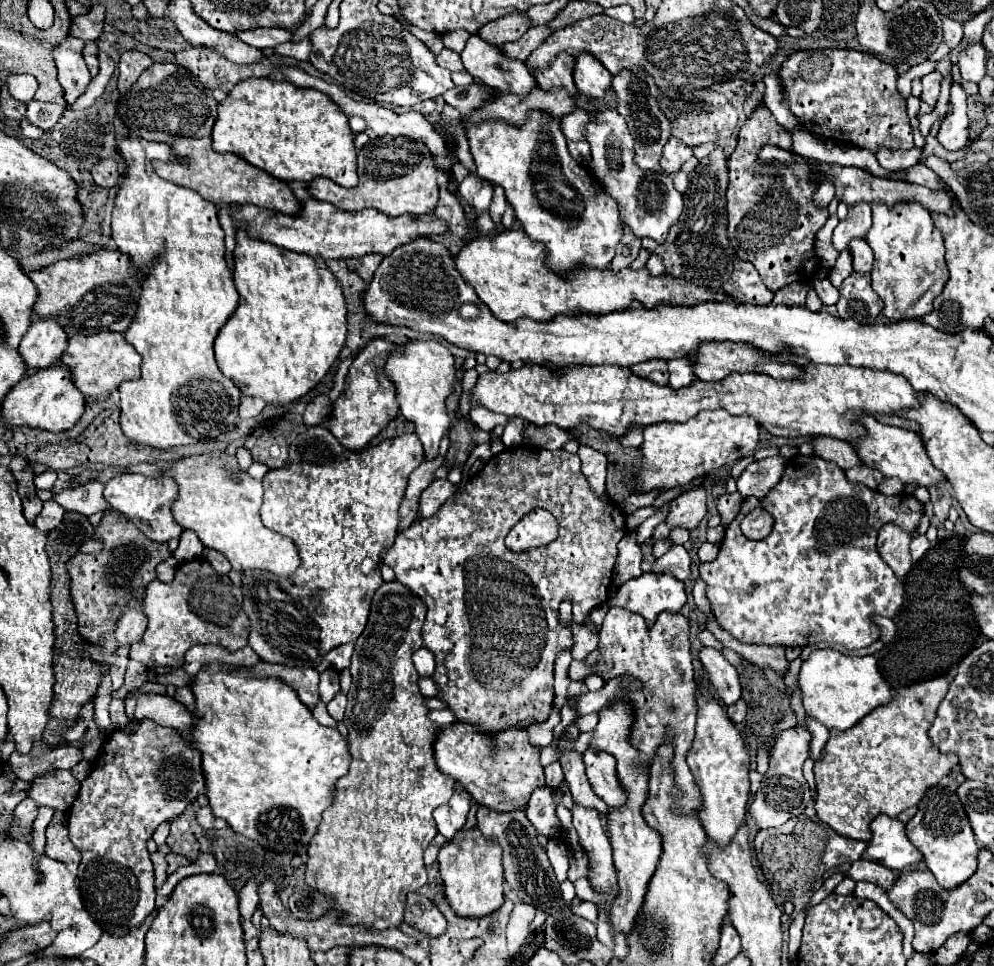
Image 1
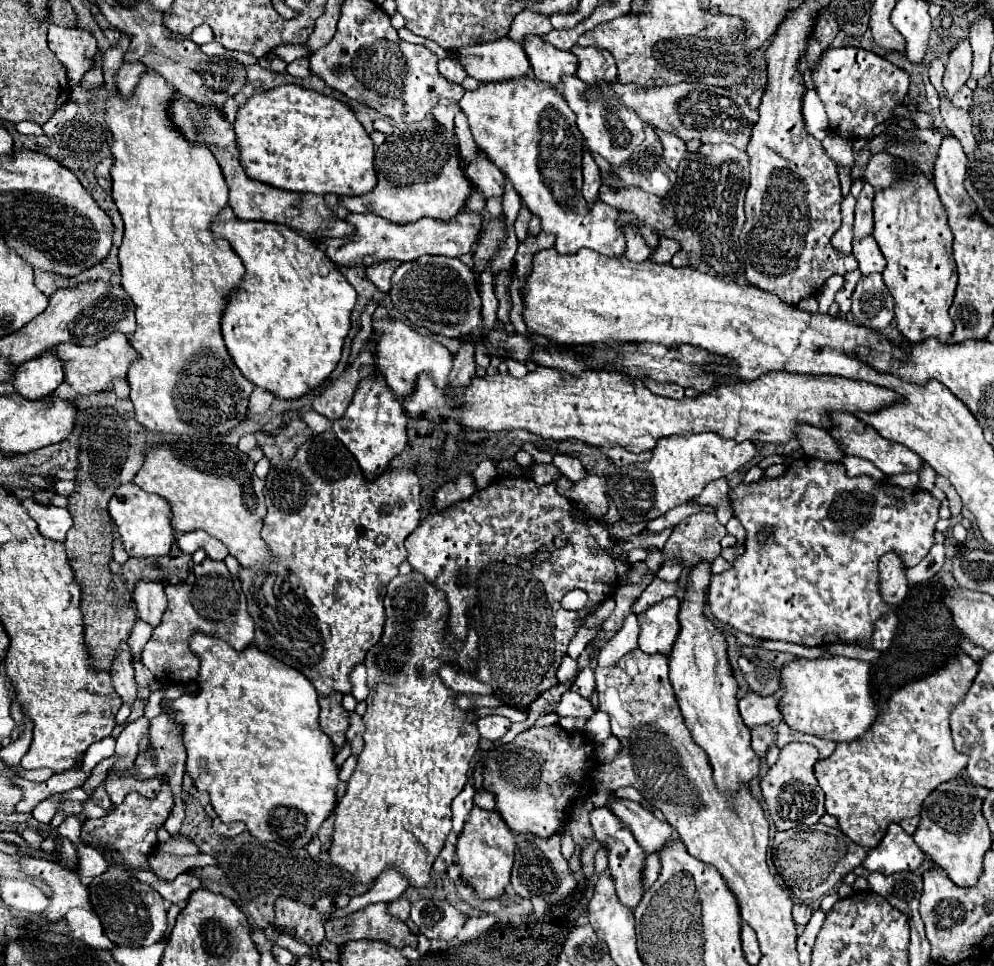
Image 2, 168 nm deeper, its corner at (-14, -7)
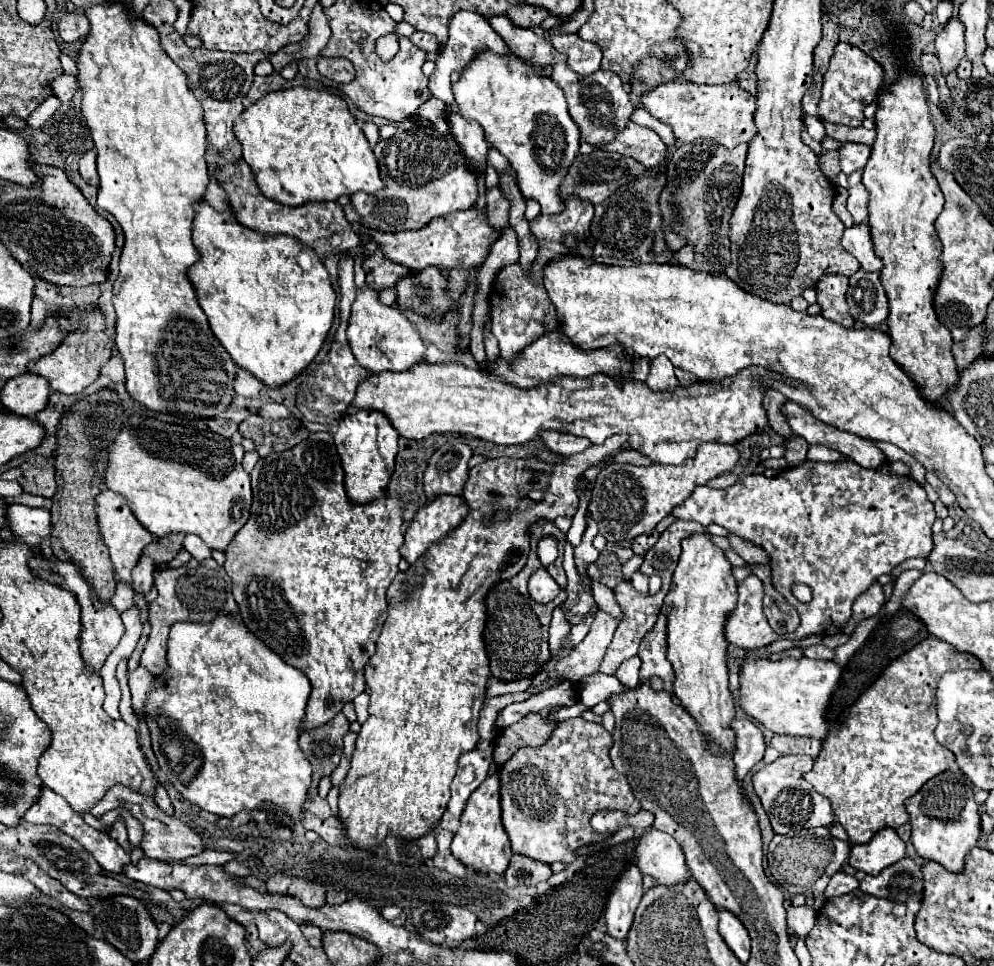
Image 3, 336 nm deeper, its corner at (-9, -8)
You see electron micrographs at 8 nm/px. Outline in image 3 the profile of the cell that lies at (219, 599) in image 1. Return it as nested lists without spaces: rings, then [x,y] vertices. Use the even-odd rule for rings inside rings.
[[[191,558],[181,568],[165,568],[159,576],[155,576],[155,584],[159,596],[149,608],[151,634],[141,656],[141,666],[147,668],[153,676],[161,676],[163,670],[167,670],[167,638],[173,622],[213,622],[217,616],[239,614],[239,604],[231,594],[231,578],[227,576],[225,568],[219,566],[213,558],[205,562],[197,562]]]

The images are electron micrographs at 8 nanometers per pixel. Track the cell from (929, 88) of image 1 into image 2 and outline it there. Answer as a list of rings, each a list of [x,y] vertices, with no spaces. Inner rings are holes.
[[[962,39],[958,45],[952,47],[946,61],[944,87],[948,91],[948,97],[952,97],[966,83],[966,79],[970,77],[970,67],[972,67],[972,47],[968,39]]]

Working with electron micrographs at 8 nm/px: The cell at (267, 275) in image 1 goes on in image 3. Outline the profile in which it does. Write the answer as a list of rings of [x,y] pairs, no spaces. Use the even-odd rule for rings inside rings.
[[[207,202],[195,206],[193,244],[201,258],[189,268],[189,280],[195,286],[199,306],[209,318],[215,338],[229,352],[233,362],[251,372],[269,388],[281,388],[299,376],[323,348],[335,318],[337,292],[329,280],[327,268],[315,252],[285,234],[259,234],[239,224],[231,212],[215,212]]]

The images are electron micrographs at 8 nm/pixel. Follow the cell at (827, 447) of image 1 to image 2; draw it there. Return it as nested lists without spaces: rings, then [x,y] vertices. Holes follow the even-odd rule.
[[[798,425],[796,439],[808,457],[816,457],[822,461],[840,461],[844,455],[836,441],[832,441],[832,437],[824,429],[812,425]]]

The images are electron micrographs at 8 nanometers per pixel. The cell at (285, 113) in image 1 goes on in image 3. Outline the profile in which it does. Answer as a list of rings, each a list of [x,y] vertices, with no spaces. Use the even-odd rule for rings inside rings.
[[[301,86],[277,90],[243,110],[233,124],[233,132],[243,146],[243,160],[249,164],[259,190],[285,206],[337,200],[339,196],[351,196],[359,190],[373,194],[383,188],[373,150],[341,96]]]

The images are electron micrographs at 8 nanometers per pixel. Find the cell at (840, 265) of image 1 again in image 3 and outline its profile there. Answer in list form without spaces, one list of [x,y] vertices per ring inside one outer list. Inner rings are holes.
[[[823,276],[817,282],[817,302],[821,304],[821,316],[839,322],[843,326],[853,326],[849,316],[849,306],[845,302],[845,292],[849,288],[849,278],[845,276]]]

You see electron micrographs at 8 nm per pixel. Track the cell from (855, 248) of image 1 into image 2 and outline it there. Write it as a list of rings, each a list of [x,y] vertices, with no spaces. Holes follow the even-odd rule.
[[[872,235],[864,237],[864,239],[854,239],[852,245],[854,245],[854,257],[858,259],[860,271],[864,275],[880,273],[886,267],[886,259],[884,259],[884,255]]]

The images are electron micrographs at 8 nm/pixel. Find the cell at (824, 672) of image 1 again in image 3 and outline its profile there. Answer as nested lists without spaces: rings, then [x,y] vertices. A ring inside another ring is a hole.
[[[751,654],[743,666],[741,672],[741,708],[751,714],[755,720],[759,720],[765,728],[769,728],[775,734],[789,734],[789,736],[809,736],[823,740],[829,734],[829,718],[827,708],[831,704],[831,698],[835,690],[839,688],[843,676],[843,666],[839,666],[835,660],[811,660],[811,658],[783,658],[783,660],[769,660],[769,658],[757,658]]]

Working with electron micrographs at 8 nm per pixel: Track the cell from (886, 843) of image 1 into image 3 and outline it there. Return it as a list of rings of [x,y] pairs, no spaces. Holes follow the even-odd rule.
[[[883,828],[871,838],[871,842],[855,844],[851,848],[849,864],[855,870],[877,876],[883,868],[899,862],[905,856],[905,842],[897,836],[893,828]]]

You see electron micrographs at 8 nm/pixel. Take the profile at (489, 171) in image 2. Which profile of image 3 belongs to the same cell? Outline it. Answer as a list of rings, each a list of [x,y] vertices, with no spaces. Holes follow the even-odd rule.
[[[449,114],[449,126],[469,162],[469,168],[477,174],[483,174],[487,168],[487,152],[489,152],[483,128],[477,122],[465,120],[461,114]]]

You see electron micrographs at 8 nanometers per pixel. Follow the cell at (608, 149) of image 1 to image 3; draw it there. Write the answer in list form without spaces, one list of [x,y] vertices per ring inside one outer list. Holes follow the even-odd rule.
[[[557,62],[553,66],[551,80],[563,90],[569,104],[569,114],[579,126],[581,140],[595,148],[603,148],[607,146],[607,142],[613,142],[615,134],[619,134],[619,130],[623,130],[623,126],[631,122],[631,116],[637,110],[629,100],[629,92],[627,88],[623,88],[619,76],[607,70],[597,70],[591,76],[579,76],[565,62]]]

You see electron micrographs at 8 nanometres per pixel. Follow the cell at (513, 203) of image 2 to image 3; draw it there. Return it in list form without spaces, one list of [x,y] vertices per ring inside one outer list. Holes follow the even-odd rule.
[[[491,148],[491,150],[489,150],[489,164],[497,170],[497,174],[499,174],[499,176],[501,176],[503,172],[509,172],[511,176],[515,176],[515,172],[511,170],[511,164],[509,164],[509,162],[507,162],[507,160],[505,160],[505,158],[495,150],[495,148]]]

